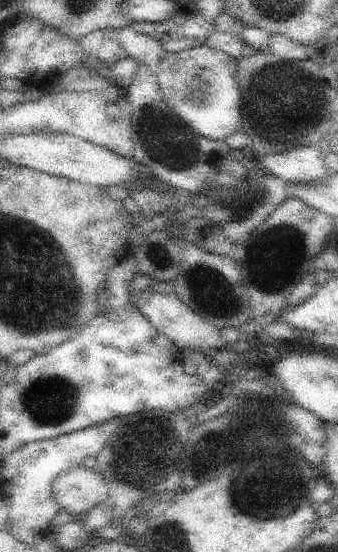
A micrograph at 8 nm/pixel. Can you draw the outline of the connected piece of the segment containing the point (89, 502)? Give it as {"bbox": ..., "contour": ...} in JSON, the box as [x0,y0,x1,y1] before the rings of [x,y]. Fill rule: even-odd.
{"bbox":[51,465,108,518],"contour":[[[83,465],[58,475],[51,490],[61,511],[68,511],[75,518],[89,514],[108,496],[108,485],[103,476]]]}

